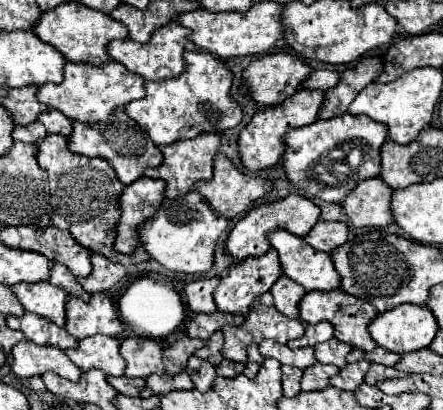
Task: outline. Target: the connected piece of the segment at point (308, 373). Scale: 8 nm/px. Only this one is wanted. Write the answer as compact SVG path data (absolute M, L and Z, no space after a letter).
M316 362L304 370L300 386L302 386L302 390L324 390L328 386L330 376L334 376L336 372L338 372L338 366Z

